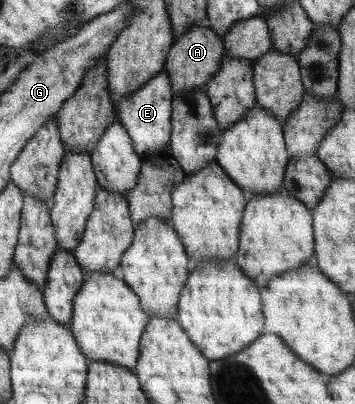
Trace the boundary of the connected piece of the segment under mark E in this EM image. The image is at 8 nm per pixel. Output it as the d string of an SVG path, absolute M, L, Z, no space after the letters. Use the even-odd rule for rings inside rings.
M162 68L158 74L145 82L139 89L128 94L126 98L120 98L118 103L118 119L120 124L126 130L126 134L132 140L135 153L145 161L151 155L168 148L170 142L170 120L172 115L172 91L168 80L166 70Z

